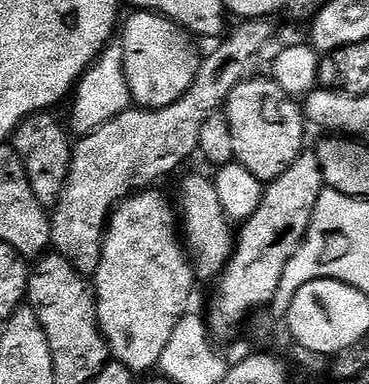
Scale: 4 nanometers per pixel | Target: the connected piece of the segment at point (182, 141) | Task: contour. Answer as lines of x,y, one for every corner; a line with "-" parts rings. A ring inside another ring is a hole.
264,18
236,24
239,25
236,28
234,25
226,39
219,42
224,44
200,59
193,86
173,106
132,106
96,132
74,141
67,185
50,213
51,248
83,276
94,277
101,266
103,237
116,207
128,196
150,189
158,176
177,171
191,155
194,157
199,151
205,122
217,115
235,87
248,79
251,63
271,40
272,21

